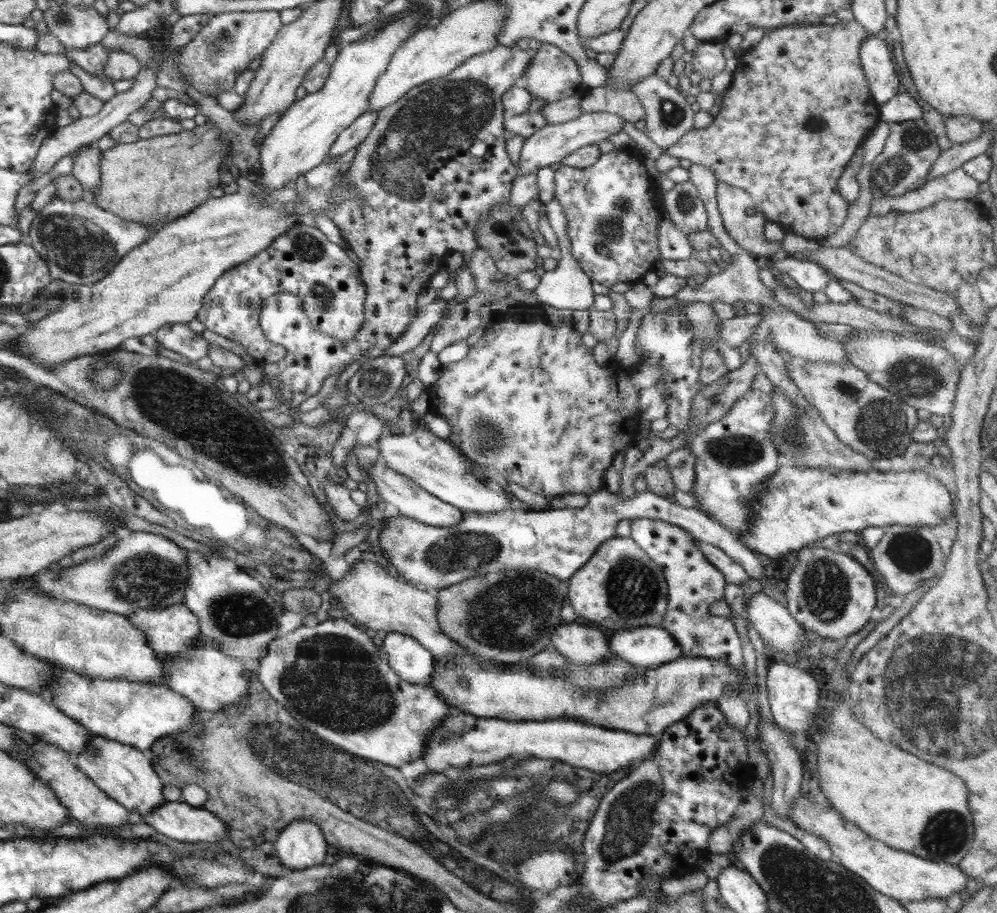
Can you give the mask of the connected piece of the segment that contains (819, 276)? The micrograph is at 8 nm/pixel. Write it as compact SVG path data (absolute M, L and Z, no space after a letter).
M779 256L768 262L769 266L775 267L778 271L788 274L800 289L808 292L823 291L834 277L821 268L817 263L808 260L797 260L792 256Z

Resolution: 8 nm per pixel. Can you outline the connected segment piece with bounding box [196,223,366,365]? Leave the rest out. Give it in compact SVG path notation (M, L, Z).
M296 224L284 235L278 236L264 251L253 256L252 260L224 272L204 295L196 319L204 324L206 330L238 342L259 364L277 363L287 352L264 337L259 316L266 300L282 291L300 296L305 314L313 319L314 328L324 336L330 336L340 344L348 344L352 338L356 338L365 317L366 296L359 266L314 224Z

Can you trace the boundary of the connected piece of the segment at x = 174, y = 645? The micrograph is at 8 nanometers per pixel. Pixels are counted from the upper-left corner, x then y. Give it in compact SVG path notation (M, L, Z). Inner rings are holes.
M183 602L171 607L136 609L127 619L146 633L149 644L159 655L172 657L183 653L201 635L198 617Z

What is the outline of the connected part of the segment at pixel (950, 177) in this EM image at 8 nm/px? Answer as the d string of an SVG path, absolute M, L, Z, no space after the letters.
M962 167L929 180L920 188L902 196L882 196L874 199L870 216L884 216L892 211L912 213L924 210L946 198L972 200L981 192L979 182L968 176Z

